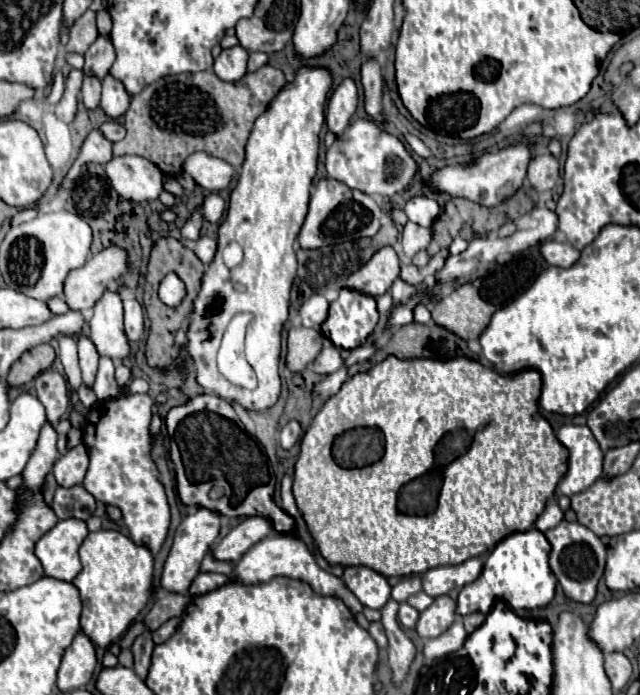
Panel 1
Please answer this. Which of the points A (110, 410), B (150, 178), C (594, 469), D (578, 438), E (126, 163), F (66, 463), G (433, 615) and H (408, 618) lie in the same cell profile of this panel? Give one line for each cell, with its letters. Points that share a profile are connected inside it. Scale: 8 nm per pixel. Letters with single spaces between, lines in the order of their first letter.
A
B E
C D
F
G
H

